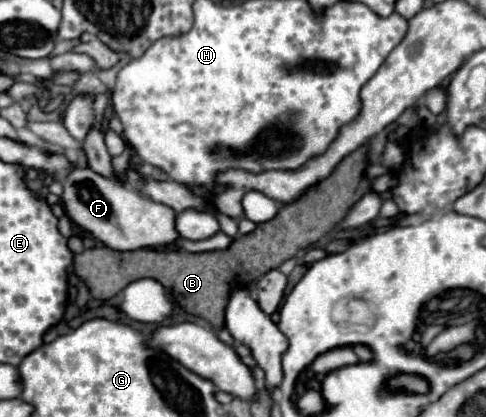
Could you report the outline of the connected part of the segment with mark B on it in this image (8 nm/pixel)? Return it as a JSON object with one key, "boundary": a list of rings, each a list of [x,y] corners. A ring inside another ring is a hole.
{"boundary":[[[363,145],[351,155],[347,155],[327,179],[319,181],[297,201],[283,205],[279,213],[265,225],[259,223],[257,229],[249,235],[237,237],[229,245],[229,249],[217,253],[189,253],[183,249],[139,249],[121,253],[111,251],[109,247],[93,247],[73,257],[75,275],[87,285],[89,295],[99,301],[115,297],[135,279],[155,279],[171,293],[171,297],[181,309],[209,321],[215,329],[223,329],[229,293],[237,285],[251,287],[261,275],[265,275],[271,269],[277,269],[281,263],[295,257],[301,249],[317,243],[323,235],[327,235],[339,225],[347,211],[367,191],[371,191],[371,181],[363,175],[363,169],[367,165],[367,149],[369,147]]]}

